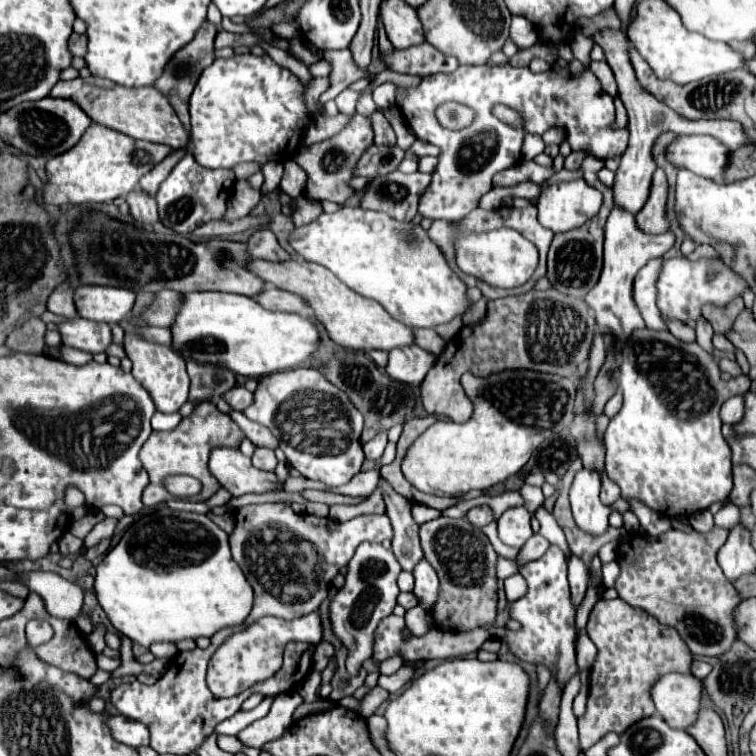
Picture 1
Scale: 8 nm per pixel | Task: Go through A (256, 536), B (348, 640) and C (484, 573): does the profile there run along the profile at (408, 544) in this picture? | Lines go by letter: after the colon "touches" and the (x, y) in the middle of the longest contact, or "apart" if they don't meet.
A: touches (391, 526)
B: touches (396, 559)
C: touches (420, 541)

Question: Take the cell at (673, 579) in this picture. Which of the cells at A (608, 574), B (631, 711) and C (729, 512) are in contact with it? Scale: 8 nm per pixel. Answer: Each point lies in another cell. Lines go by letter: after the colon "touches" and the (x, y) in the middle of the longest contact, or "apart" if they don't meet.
A: touches (619, 573)
B: touches (660, 622)
C: touches (721, 527)

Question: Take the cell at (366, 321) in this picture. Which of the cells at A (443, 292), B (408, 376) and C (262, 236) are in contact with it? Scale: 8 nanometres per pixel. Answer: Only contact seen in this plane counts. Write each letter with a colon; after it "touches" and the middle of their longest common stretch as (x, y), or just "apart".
A: touches (356, 291)
B: touches (401, 345)
C: touches (272, 261)

